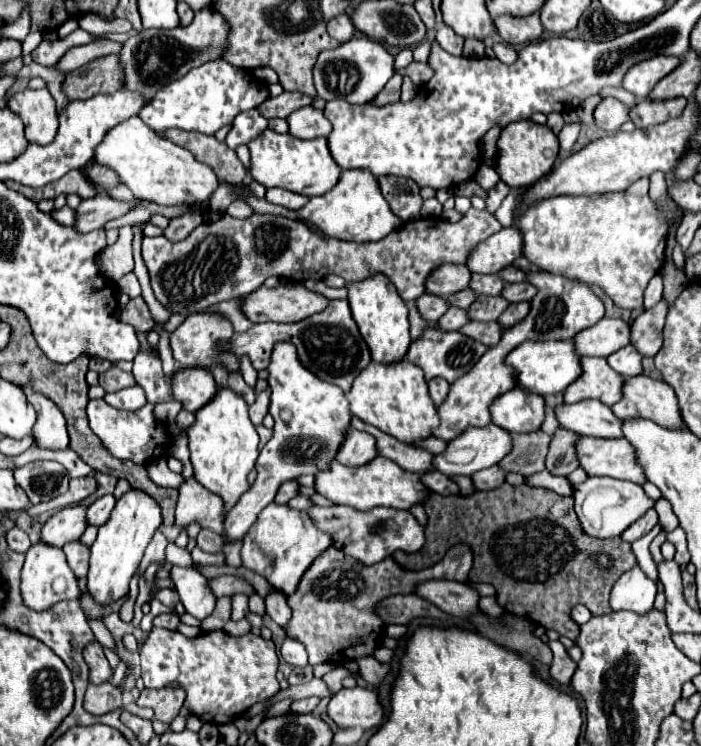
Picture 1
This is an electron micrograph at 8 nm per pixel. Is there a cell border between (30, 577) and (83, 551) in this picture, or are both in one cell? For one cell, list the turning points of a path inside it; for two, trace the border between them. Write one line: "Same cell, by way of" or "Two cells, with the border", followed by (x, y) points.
Two cells, with the border (63, 549), (67, 562), (71, 567), (71, 570), (75, 573), (75, 576), (78, 578)

